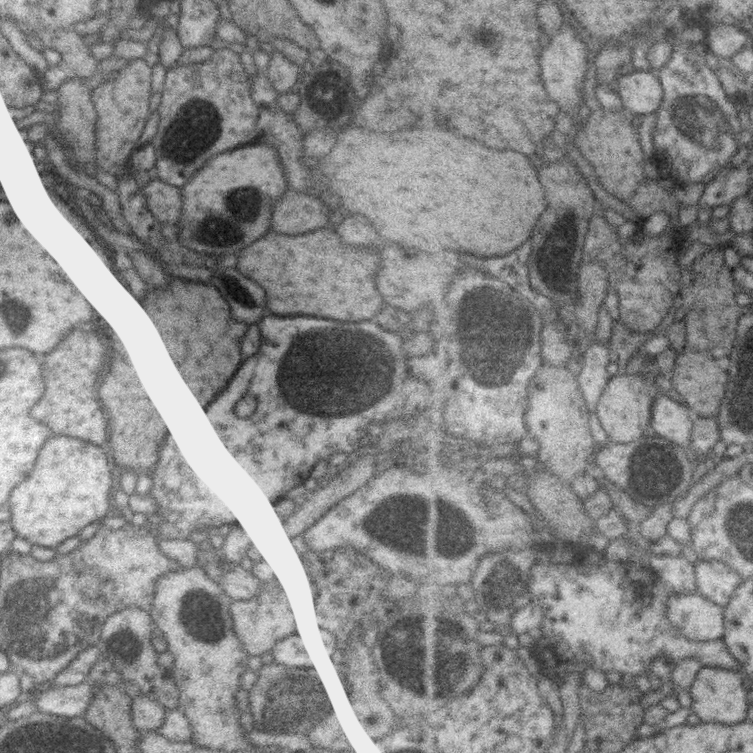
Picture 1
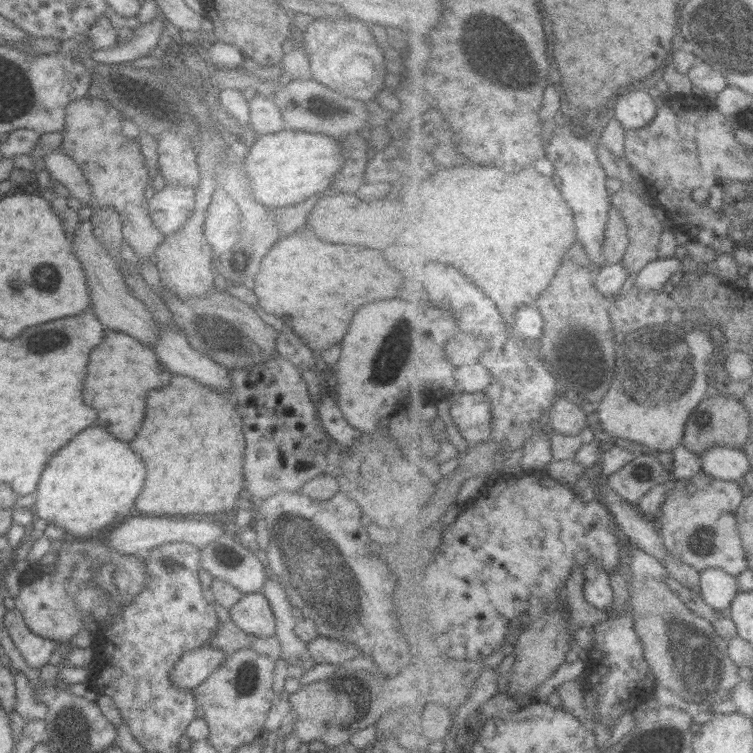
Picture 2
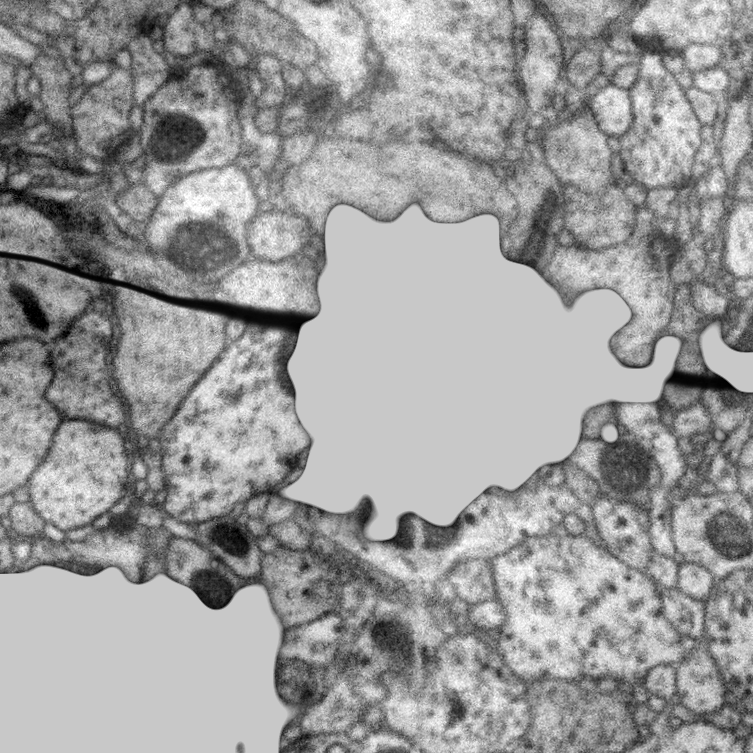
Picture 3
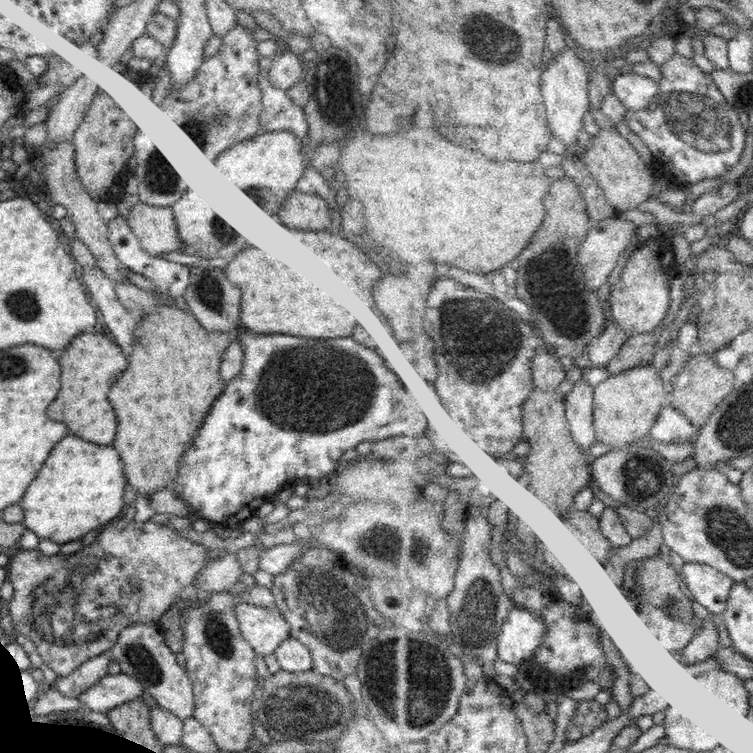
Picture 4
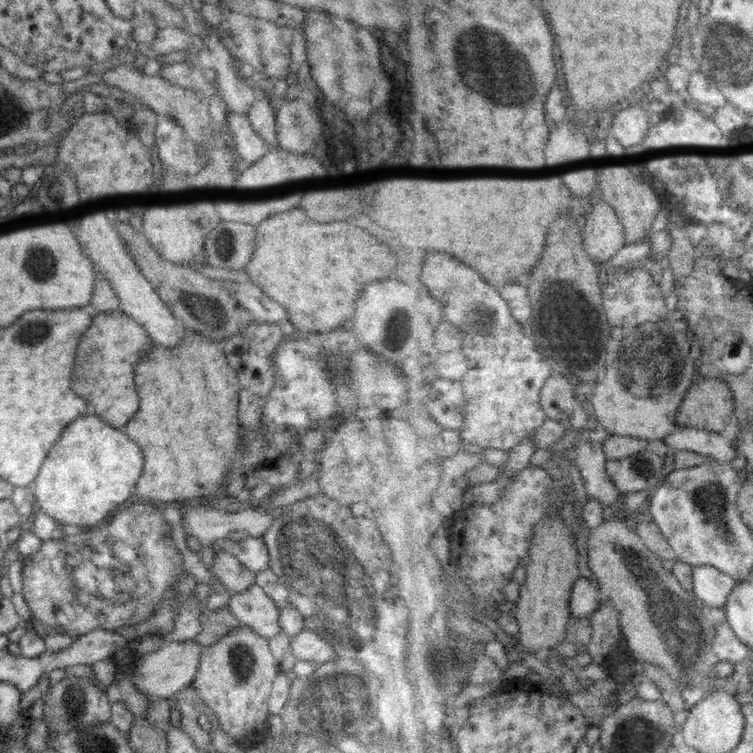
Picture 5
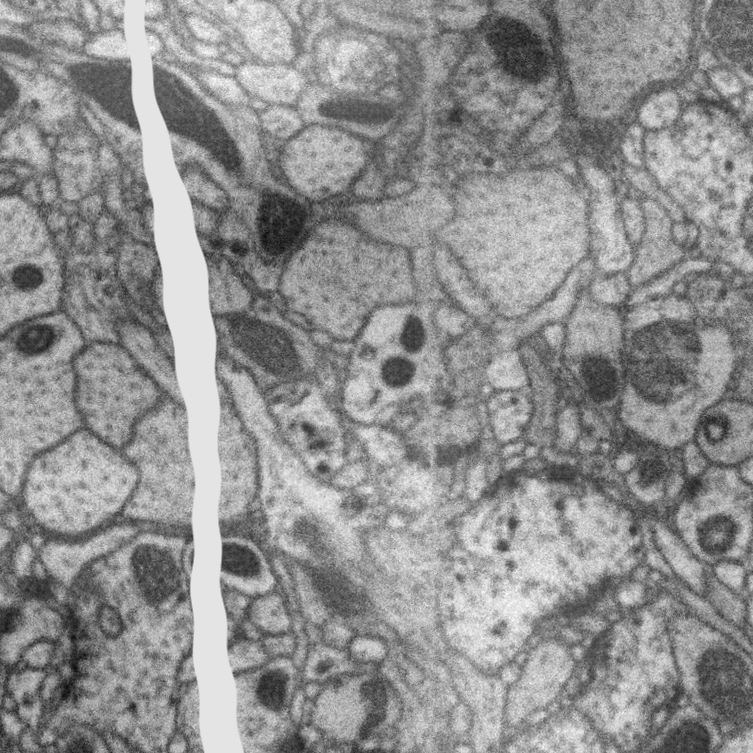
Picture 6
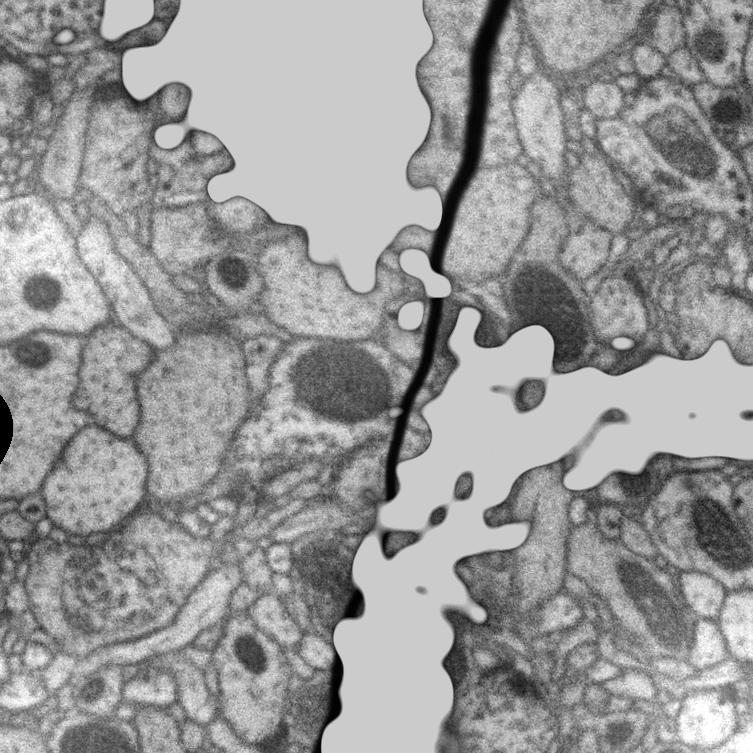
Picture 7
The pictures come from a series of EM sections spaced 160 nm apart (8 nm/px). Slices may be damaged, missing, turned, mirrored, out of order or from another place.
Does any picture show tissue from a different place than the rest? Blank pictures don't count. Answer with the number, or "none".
none

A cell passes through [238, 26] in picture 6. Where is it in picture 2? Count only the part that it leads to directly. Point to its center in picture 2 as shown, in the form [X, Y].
[243, 10]

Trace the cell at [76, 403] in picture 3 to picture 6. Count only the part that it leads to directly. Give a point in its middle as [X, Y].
[111, 388]

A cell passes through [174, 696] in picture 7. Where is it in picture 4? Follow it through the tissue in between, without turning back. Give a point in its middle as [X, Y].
[113, 690]

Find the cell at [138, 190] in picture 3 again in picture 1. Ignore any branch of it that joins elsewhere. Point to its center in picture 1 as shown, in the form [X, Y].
[163, 202]

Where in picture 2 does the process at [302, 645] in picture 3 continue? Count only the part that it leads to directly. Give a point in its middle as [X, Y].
[322, 650]

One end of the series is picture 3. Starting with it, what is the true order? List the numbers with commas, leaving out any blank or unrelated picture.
3, 1, 4, 7, 5, 2, 6

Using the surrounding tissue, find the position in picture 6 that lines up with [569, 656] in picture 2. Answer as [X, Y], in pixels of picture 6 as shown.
[582, 654]

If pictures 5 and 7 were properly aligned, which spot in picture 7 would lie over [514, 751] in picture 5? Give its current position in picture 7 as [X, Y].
[506, 752]

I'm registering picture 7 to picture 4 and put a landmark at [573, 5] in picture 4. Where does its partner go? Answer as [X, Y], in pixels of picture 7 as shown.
[537, 8]

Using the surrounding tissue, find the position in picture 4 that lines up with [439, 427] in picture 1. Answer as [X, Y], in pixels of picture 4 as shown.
[413, 444]

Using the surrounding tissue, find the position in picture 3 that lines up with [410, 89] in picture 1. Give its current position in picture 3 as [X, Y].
[400, 103]

